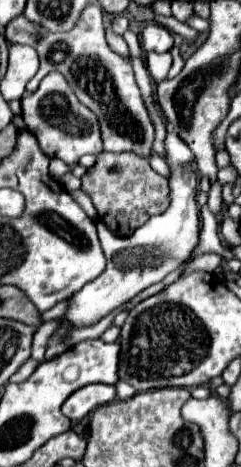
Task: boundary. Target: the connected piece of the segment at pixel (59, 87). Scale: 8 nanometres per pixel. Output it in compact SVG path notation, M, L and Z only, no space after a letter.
M48 74L36 92L26 94L22 98L22 116L26 120L28 130L38 138L40 148L50 158L60 158L66 164L74 166L84 154L100 154L102 148L102 132L96 114L78 102L74 90L68 86L62 74Z

